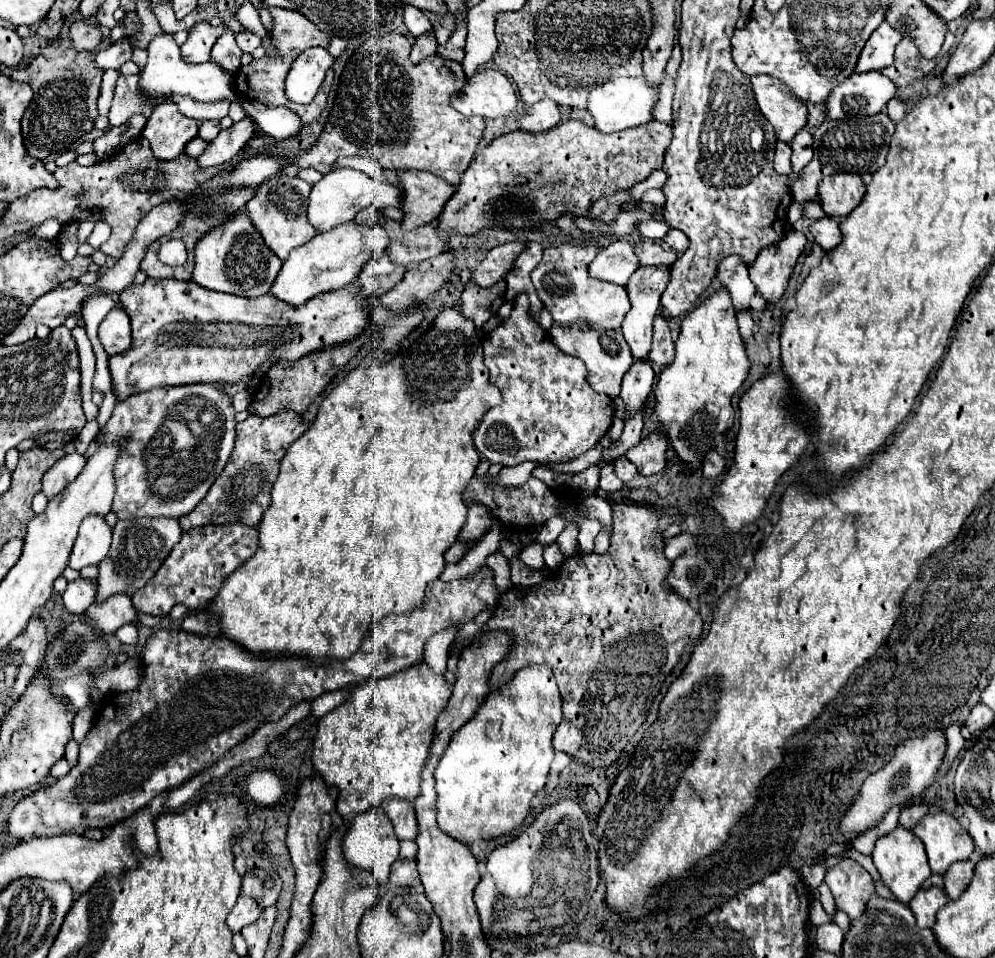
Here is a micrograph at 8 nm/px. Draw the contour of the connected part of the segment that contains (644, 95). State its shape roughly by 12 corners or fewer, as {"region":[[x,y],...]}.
{"region":[[617,77],[591,91],[587,111],[599,131],[651,119],[657,87]]}

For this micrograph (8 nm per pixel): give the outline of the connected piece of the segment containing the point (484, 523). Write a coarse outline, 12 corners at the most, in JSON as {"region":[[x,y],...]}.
{"region":[[469,505],[457,541],[475,543],[493,523],[483,505]]}

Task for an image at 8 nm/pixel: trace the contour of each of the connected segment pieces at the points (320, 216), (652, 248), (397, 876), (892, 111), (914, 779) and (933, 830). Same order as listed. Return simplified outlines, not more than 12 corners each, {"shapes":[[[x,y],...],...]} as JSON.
{"shapes":[[[351,167],[313,185],[307,221],[329,231],[375,205],[401,207],[401,187]],[[647,241],[635,243],[643,267],[671,267],[677,255]],[[397,861],[391,867],[393,885],[417,885],[415,861]],[[895,97],[887,105],[887,115],[893,123],[905,117],[905,103]],[[943,727],[895,749],[863,781],[839,821],[843,835],[877,827],[937,781]],[[945,811],[925,815],[913,833],[925,843],[931,871],[945,875],[967,861],[973,839]]]}

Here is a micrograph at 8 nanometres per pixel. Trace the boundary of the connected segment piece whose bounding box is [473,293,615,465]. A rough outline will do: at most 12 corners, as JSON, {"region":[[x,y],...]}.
{"region":[[517,295],[483,337],[503,395],[473,437],[487,461],[567,463],[613,401]]}

